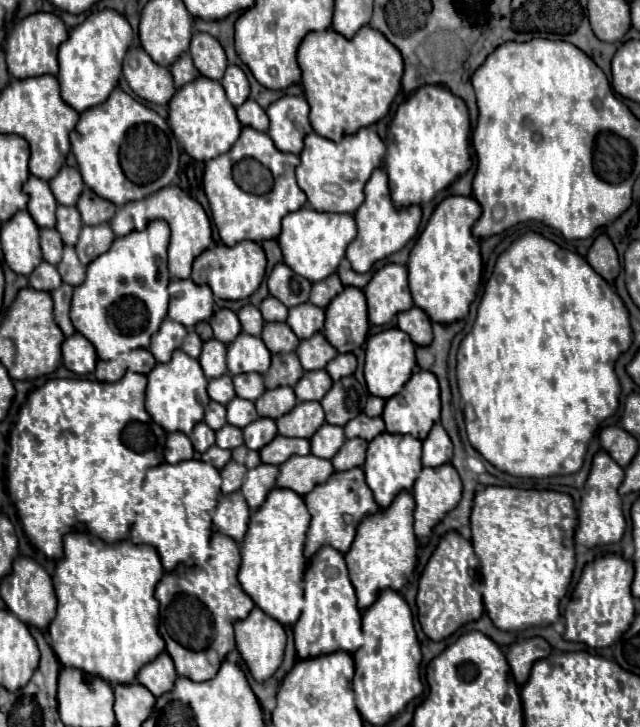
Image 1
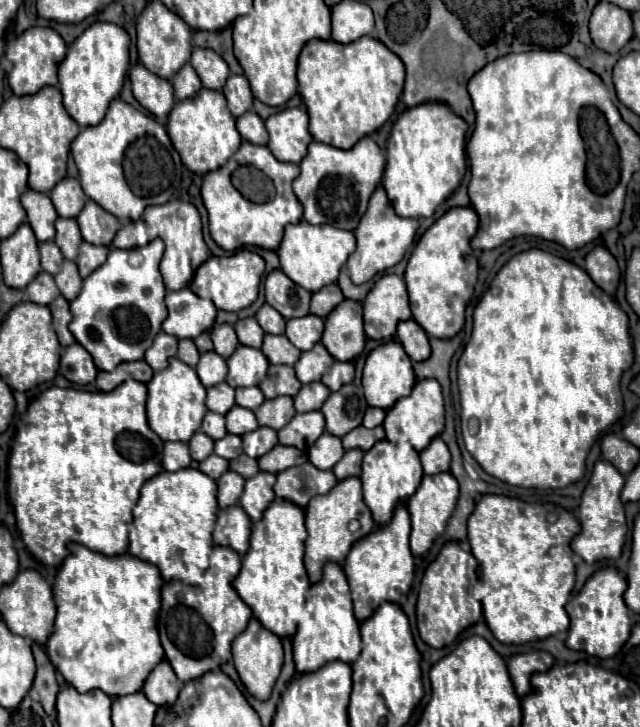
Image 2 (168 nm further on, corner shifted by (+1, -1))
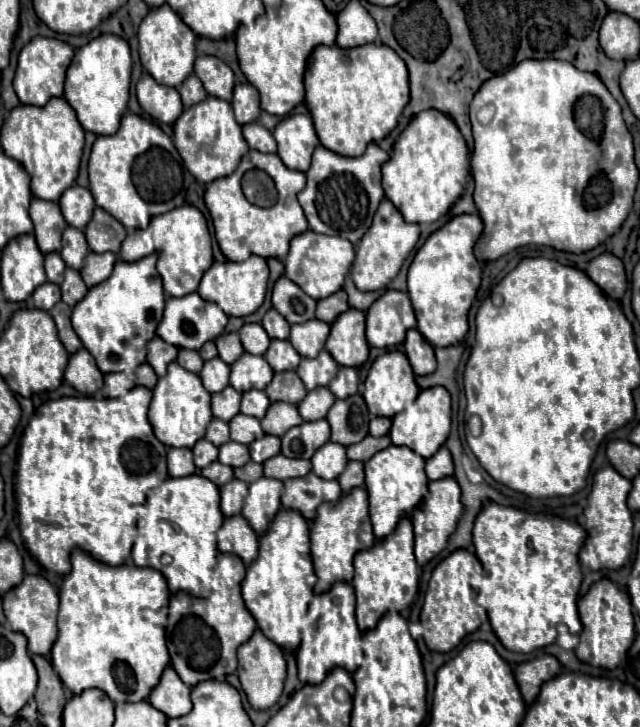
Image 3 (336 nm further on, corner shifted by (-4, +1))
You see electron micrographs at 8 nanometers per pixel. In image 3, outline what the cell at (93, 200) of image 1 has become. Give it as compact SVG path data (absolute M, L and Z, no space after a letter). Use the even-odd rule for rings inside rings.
M96 207L94 217L86 225L84 233L88 239L88 247L94 253L106 253L106 251L118 253L126 237L126 227L118 219L114 219L110 213Z

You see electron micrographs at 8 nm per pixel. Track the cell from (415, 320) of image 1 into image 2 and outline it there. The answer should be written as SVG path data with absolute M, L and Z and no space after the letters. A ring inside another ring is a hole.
M401 321L397 327L397 335L401 339L401 345L405 353L411 357L411 361L425 361L431 355L429 337L427 333L413 321Z

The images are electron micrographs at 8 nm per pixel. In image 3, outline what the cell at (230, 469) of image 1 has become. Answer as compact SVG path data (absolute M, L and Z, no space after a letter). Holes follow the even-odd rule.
M232 479L220 487L220 495L222 495L220 509L222 509L224 517L232 517L242 511L242 503L244 503L246 493L248 493L248 483L244 483L240 479Z

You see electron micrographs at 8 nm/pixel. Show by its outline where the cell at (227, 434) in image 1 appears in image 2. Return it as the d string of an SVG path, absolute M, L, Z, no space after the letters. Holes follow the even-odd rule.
M225 435L225 439L215 441L215 455L231 461L241 455L241 437L237 435Z

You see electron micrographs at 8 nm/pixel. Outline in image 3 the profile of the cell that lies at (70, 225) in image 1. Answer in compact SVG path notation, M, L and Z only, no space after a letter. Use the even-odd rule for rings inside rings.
M66 227L62 233L62 249L60 249L60 255L66 261L66 265L80 271L84 265L86 253L88 253L88 245L86 245L84 231Z

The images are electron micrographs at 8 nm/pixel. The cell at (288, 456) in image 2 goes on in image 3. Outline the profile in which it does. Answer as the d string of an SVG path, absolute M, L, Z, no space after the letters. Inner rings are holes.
M282 453L264 461L264 475L280 479L280 481L286 481L292 477L302 477L310 469L312 469L312 463L308 459L290 459Z

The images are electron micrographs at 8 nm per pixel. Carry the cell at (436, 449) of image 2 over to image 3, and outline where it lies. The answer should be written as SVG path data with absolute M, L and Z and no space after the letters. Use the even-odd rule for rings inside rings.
M442 445L442 449L438 449L438 453L434 453L434 457L426 459L426 475L432 481L454 475L452 455L450 455L450 451L444 445Z

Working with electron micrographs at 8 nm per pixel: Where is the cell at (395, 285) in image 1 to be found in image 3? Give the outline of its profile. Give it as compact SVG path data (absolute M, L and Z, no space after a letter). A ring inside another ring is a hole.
M388 289L366 311L366 339L374 347L394 347L404 341L406 331L416 327L408 293Z

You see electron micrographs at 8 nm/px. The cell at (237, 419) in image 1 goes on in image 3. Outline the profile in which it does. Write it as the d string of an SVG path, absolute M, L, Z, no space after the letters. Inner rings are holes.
M238 413L238 417L232 417L232 421L228 425L230 425L230 437L244 445L248 445L264 435L260 421L256 417L246 417L244 413Z

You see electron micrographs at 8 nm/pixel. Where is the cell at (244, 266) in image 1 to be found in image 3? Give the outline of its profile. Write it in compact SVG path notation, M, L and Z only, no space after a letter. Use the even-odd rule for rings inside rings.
M250 255L246 261L224 261L224 263L212 263L212 267L204 273L198 293L202 299L216 303L226 315L234 317L244 317L254 313L266 295L268 287L268 265L266 259L258 255Z

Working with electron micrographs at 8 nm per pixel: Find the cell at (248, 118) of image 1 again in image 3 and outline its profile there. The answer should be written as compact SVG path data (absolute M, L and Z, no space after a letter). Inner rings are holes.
M254 121L254 125L244 125L242 131L250 149L256 149L262 153L276 153L276 141L264 125Z

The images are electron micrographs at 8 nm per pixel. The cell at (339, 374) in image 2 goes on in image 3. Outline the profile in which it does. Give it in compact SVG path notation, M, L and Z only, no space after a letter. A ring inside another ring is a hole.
M340 367L334 381L330 381L330 391L338 399L346 399L348 395L354 395L358 391L358 373L354 367Z

